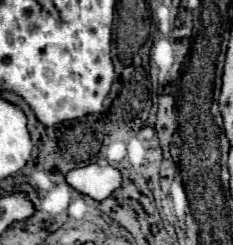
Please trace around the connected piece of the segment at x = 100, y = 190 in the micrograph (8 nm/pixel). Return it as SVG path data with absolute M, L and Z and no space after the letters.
M91 163L87 167L79 167L67 173L67 183L75 187L79 193L89 195L95 201L103 201L111 197L113 191L121 189L123 175L119 169L111 165Z

